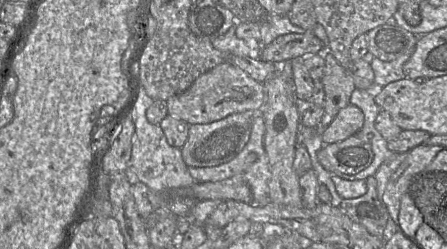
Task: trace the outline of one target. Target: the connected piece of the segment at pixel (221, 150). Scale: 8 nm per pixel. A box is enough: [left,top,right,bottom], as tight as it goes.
[181,111,256,167]

